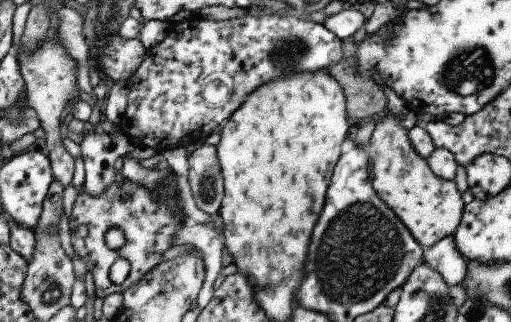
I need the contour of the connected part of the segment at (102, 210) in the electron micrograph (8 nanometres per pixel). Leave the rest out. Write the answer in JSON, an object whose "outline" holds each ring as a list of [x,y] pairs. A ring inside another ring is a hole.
{"outline":[[[126,178],[122,179],[116,179],[114,180],[107,188],[104,188],[97,196],[91,196],[90,193],[88,193],[85,189],[83,189],[82,192],[77,194],[75,203],[73,205],[72,213],[70,215],[70,233],[71,233],[71,243],[74,251],[77,253],[77,255],[83,259],[84,263],[86,263],[88,270],[90,272],[90,275],[92,275],[92,281],[94,284],[94,295],[95,297],[106,297],[107,295],[110,295],[111,293],[121,293],[121,291],[124,291],[124,289],[129,288],[132,284],[136,284],[137,281],[140,281],[142,277],[146,275],[157,263],[162,262],[162,253],[168,249],[168,247],[171,246],[171,240],[175,236],[178,231],[190,223],[188,222],[188,219],[179,218],[177,214],[182,213],[181,208],[181,202],[179,198],[177,197],[177,186],[176,186],[176,203],[178,203],[178,209],[173,208],[170,204],[167,204],[167,201],[159,200],[159,197],[155,195],[154,190],[146,189],[143,185],[128,181]],[[111,227],[116,227],[116,229],[119,229],[124,234],[124,245],[122,247],[119,247],[118,249],[111,250],[106,247],[106,242],[104,241],[104,234],[110,229]],[[118,257],[122,257],[122,259],[126,259],[128,261],[130,270],[127,274],[125,280],[119,284],[115,285],[114,283],[110,282],[110,279],[108,279],[108,269],[110,269],[110,265],[118,259]]]}

